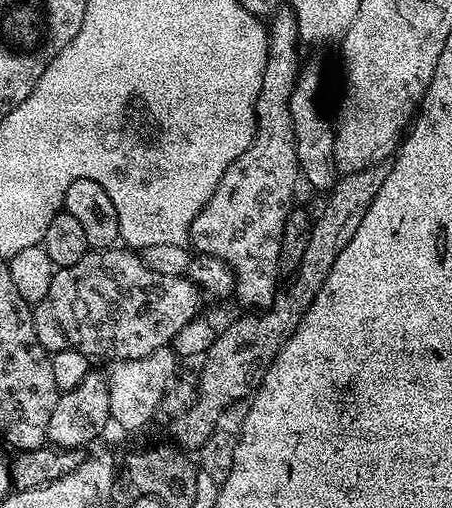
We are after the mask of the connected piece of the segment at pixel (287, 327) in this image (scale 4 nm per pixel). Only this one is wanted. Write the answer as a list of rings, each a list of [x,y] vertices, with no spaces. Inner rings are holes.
[[[368,166],[336,179],[334,188],[324,199],[327,201],[319,217],[314,217],[309,246],[305,246],[305,254],[301,254],[301,262],[297,266],[296,272],[299,273],[284,288],[282,285],[276,291],[274,300],[266,310],[258,314],[247,314],[251,316],[233,321],[224,332],[222,329],[216,335],[202,361],[204,364],[199,372],[197,389],[197,395],[203,399],[203,424],[207,424],[207,428],[203,428],[205,435],[213,434],[217,418],[227,408],[246,401],[258,389],[263,383],[267,367],[275,361],[275,355],[282,350],[283,343],[299,328],[304,314],[311,308],[313,298],[317,298],[317,294],[324,288],[325,278],[329,278],[329,270],[333,270],[333,262],[337,262],[337,254],[349,246],[353,234],[357,234],[357,226],[361,226],[361,218],[365,218],[373,198],[377,198],[377,190],[381,190],[385,175],[384,169],[379,168]]]

